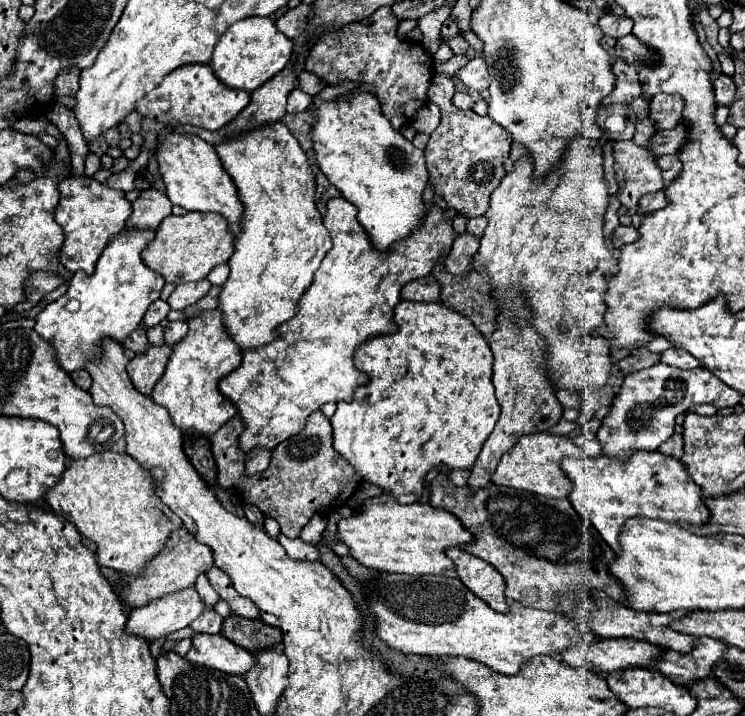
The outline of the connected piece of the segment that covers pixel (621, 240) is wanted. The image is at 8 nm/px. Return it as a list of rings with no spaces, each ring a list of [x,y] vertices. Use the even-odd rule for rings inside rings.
[[[618,225],[618,227],[614,229],[614,233],[612,233],[612,245],[614,245],[616,249],[620,249],[622,245],[636,241],[638,237],[640,237],[640,235],[638,235],[638,229],[634,229],[632,225],[630,225],[630,227]]]

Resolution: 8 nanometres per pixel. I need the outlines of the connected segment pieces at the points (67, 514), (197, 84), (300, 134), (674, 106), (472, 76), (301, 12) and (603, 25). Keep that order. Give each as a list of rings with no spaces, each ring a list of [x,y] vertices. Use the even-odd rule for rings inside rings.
[[[102,451],[88,459],[66,459],[66,469],[60,481],[46,491],[46,505],[52,511],[54,507],[58,509],[58,513],[62,511],[64,519],[74,523],[84,537],[88,537],[98,545],[96,551],[98,565],[112,567],[116,571],[130,575],[140,573],[144,565],[154,555],[158,555],[158,551],[162,551],[164,543],[168,541],[168,535],[174,529],[182,527],[182,521],[156,497],[154,479],[150,477],[150,473],[144,467],[140,467],[140,463],[136,463],[136,459],[132,459],[130,455],[114,451]]]
[[[184,65],[176,71],[168,73],[164,81],[152,89],[140,103],[136,105],[136,113],[142,117],[156,119],[168,127],[180,127],[180,125],[194,125],[208,131],[216,131],[226,127],[230,121],[236,119],[236,115],[248,105],[250,93],[240,89],[230,89],[228,85],[220,83],[212,71],[210,65]]]
[[[306,109],[306,111],[302,111],[302,113],[284,115],[282,123],[284,123],[284,125],[288,125],[290,133],[298,139],[298,143],[300,143],[300,147],[302,147],[304,151],[312,149],[312,141],[310,141],[310,127],[314,125],[314,117],[312,117],[312,113],[310,113],[308,109]]]
[[[652,95],[650,97],[650,115],[656,123],[656,129],[672,129],[682,119],[684,99],[680,95]]]
[[[482,57],[468,61],[468,65],[462,67],[456,77],[470,89],[476,89],[476,91],[488,89],[488,71],[486,71],[486,63]]]
[[[300,3],[298,7],[290,9],[288,13],[284,13],[278,21],[276,27],[290,39],[296,39],[302,35],[304,27],[308,27],[308,15],[312,13],[312,5],[304,5]]]
[[[604,15],[604,17],[600,17],[598,27],[602,29],[604,35],[614,37],[614,39],[620,39],[620,37],[624,37],[624,35],[628,35],[632,31],[632,19]]]

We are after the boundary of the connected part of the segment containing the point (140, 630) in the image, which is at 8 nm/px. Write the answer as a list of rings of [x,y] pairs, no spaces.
[[[188,587],[180,593],[170,593],[144,607],[132,609],[128,615],[126,633],[146,641],[156,641],[188,627],[204,609],[206,607],[200,601],[200,595],[194,587]]]

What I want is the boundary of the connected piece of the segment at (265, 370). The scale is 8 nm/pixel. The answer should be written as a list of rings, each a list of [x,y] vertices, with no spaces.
[[[330,199],[326,209],[324,227],[330,233],[332,249],[326,253],[320,269],[314,273],[312,285],[300,297],[298,313],[280,325],[278,337],[272,343],[256,349],[244,349],[242,365],[218,383],[220,393],[234,403],[238,415],[244,421],[240,447],[246,453],[256,447],[274,449],[284,439],[300,433],[306,427],[308,415],[320,409],[324,403],[350,401],[356,387],[368,383],[368,375],[362,375],[354,367],[356,347],[376,335],[388,335],[398,329],[394,323],[394,307],[400,303],[402,287],[412,279],[430,275],[434,265],[442,261],[442,257],[450,251],[452,241],[456,239],[452,219],[448,219],[438,205],[426,205],[426,219],[416,229],[412,229],[406,239],[396,241],[386,251],[378,251],[370,243],[364,227],[358,223],[356,207],[352,203],[346,199]]]

